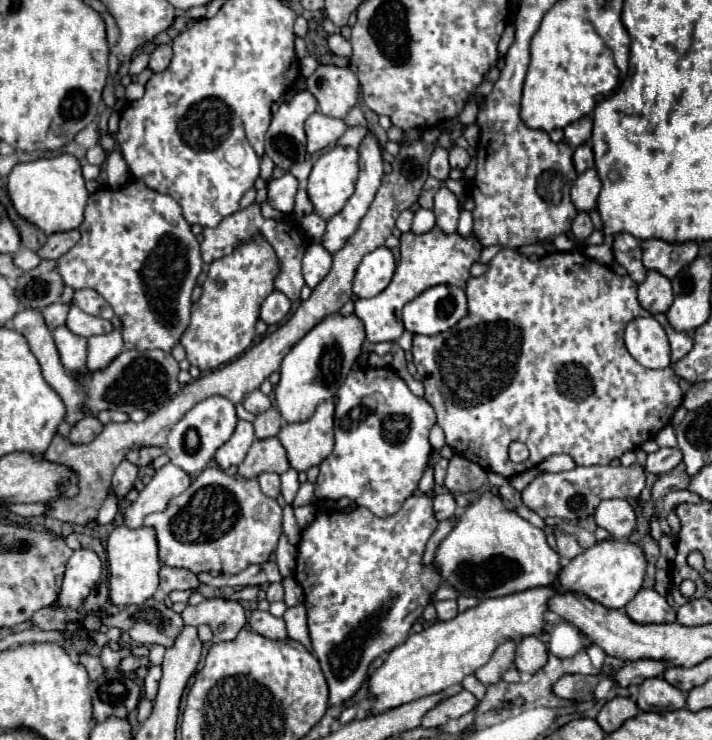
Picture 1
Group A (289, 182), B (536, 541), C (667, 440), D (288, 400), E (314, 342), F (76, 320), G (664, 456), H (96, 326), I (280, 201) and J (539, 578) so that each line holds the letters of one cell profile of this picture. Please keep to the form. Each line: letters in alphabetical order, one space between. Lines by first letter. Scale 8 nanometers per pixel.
A I
B J
C
D E
F H
G

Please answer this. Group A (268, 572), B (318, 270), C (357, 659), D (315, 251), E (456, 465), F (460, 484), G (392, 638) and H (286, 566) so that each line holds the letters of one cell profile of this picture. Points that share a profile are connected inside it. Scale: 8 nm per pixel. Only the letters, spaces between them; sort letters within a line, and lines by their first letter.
A
B D
C G
E F
H

